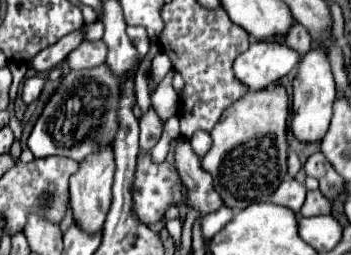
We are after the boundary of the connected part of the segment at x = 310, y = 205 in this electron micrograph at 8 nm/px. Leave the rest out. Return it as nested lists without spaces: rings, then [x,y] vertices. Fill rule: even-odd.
[[[307,191],[307,199],[301,207],[303,217],[313,217],[313,215],[331,215],[331,201],[321,195],[321,191]]]

